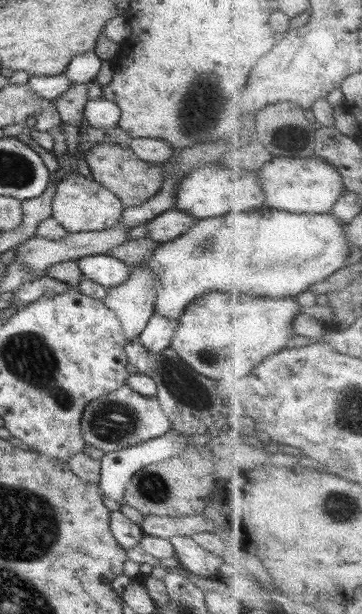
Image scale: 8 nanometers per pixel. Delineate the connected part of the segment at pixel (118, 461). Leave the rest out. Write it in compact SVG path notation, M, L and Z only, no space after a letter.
M172 429L163 437L147 440L114 452L106 452L100 461L100 480L98 481L104 497L123 504L124 492L128 489L133 475L146 465L160 463L164 459L181 454L187 448L186 436L186 434Z

